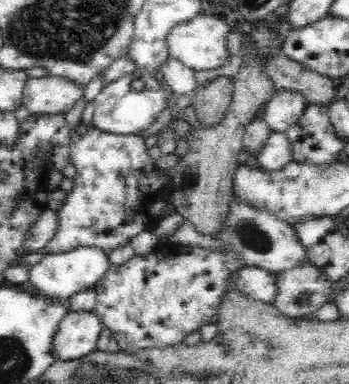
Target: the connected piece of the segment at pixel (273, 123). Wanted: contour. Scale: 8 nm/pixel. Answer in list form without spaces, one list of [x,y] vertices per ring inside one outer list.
[[[281,91],[265,103],[261,116],[272,132],[286,132],[297,124],[307,106],[305,98],[297,92]]]

